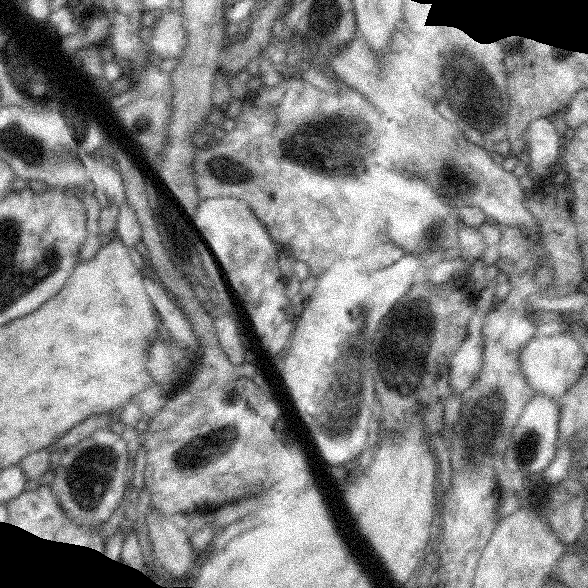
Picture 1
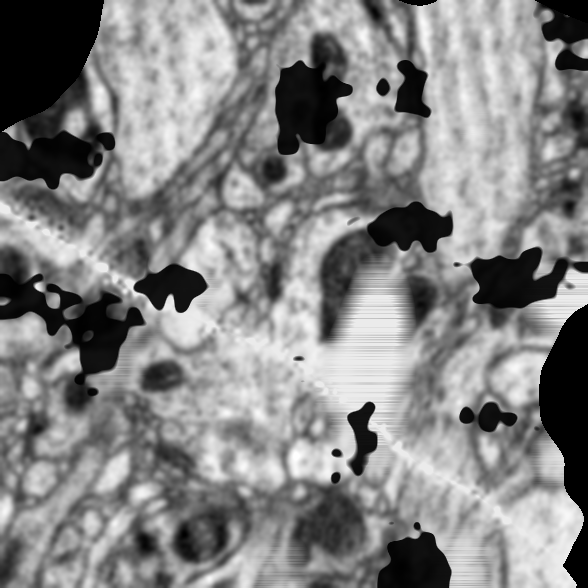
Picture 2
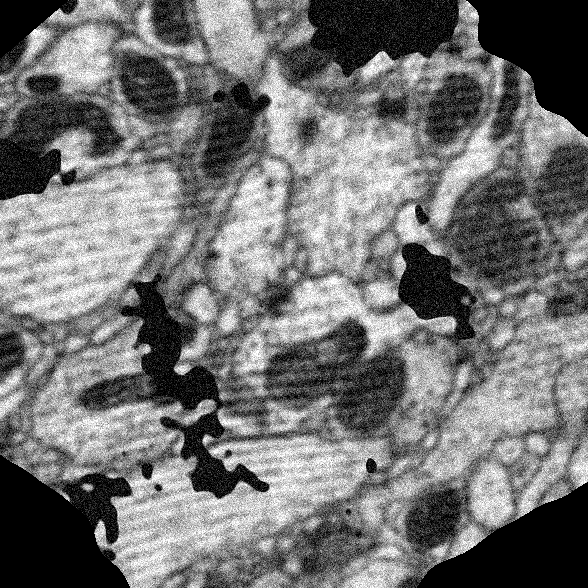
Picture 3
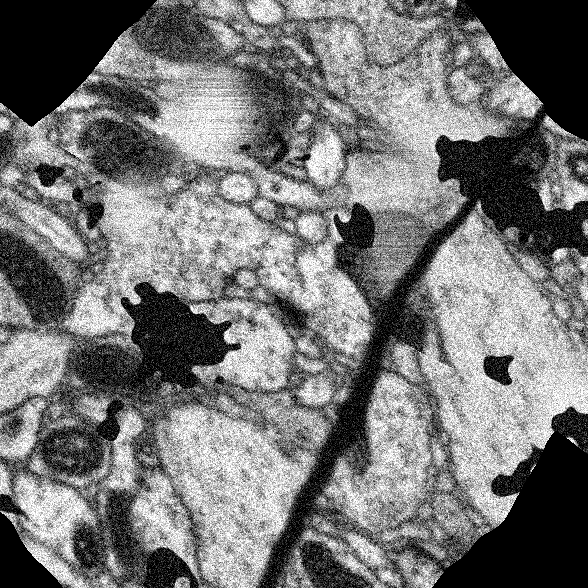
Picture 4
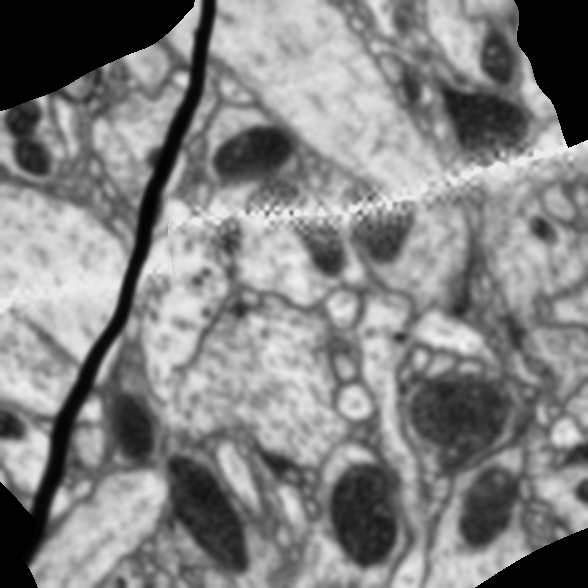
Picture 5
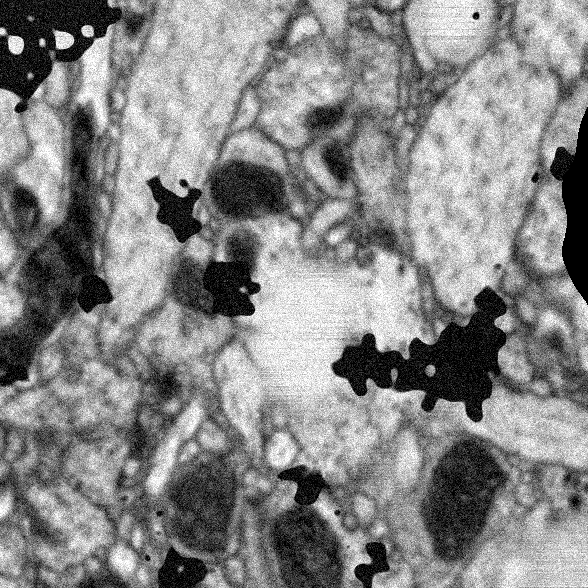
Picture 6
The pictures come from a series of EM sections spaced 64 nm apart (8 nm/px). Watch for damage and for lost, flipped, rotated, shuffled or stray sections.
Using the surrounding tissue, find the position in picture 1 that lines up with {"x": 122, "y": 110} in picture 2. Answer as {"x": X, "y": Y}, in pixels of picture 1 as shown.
{"x": 53, "y": 301}

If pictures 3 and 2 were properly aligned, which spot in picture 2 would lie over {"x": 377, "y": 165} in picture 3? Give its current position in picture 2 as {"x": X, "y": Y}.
{"x": 233, "y": 433}

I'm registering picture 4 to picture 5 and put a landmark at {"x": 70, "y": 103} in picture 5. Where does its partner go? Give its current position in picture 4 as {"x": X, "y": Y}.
{"x": 382, "y": 561}

